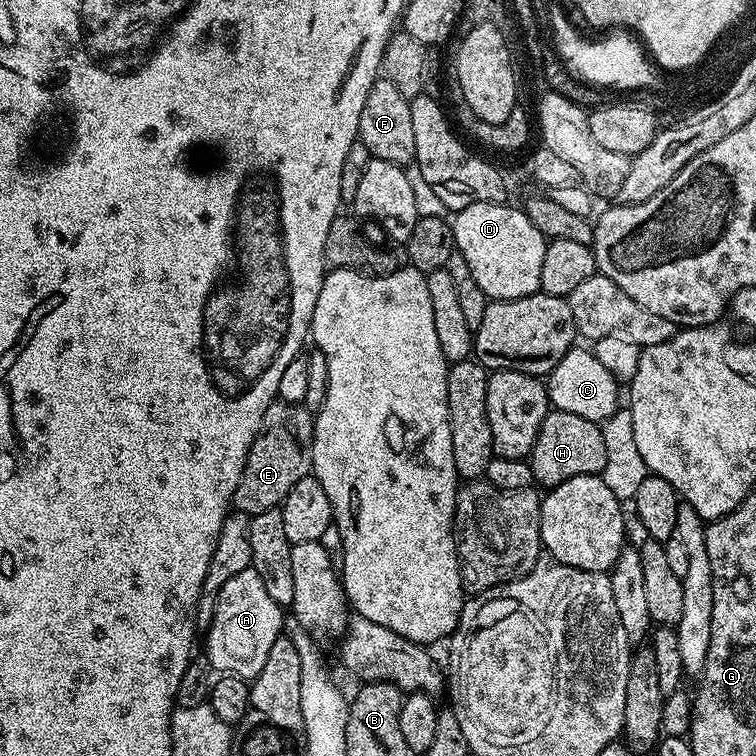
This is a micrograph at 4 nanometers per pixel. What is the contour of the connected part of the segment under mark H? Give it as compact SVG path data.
M550 410L532 447L532 479L541 489L547 490L570 478L601 475L606 460L603 430L597 421L581 418L578 414L570 414L566 410Z

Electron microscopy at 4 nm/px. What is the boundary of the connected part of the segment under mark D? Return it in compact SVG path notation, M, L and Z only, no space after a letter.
M489 200L474 202L459 209L455 213L456 220L451 221L455 251L466 258L466 266L470 266L474 282L482 286L489 301L517 300L540 291L546 238L538 226L526 218L524 211L510 205L508 202L492 204Z

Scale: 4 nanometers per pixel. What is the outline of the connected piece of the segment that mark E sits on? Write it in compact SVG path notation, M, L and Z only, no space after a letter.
M273 402L260 424L260 433L248 451L242 478L234 490L232 508L250 518L271 508L279 508L286 494L312 471L312 439L316 421L303 404Z

